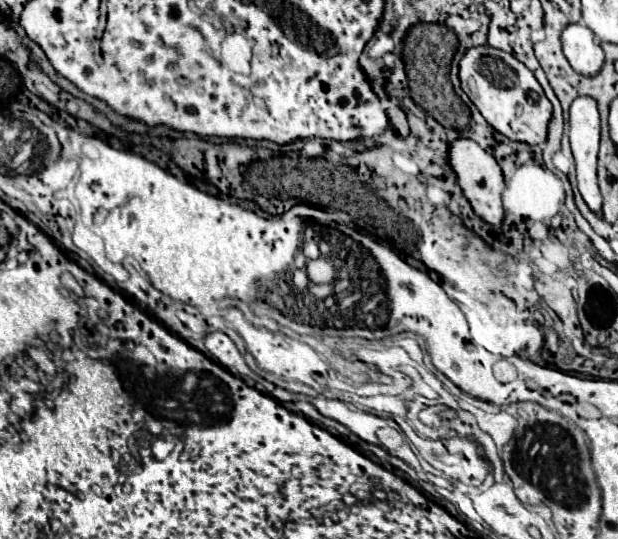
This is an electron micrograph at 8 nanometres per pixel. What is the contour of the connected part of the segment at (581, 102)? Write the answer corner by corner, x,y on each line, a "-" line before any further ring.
577,97
571,103
571,111
569,111
571,119
569,119
569,137
571,137
571,149
573,149
573,157
577,163
577,183
579,183
579,191
585,199
585,203
599,213
601,211
601,193
597,187
597,151
599,151
599,109
597,109
597,101
593,97

